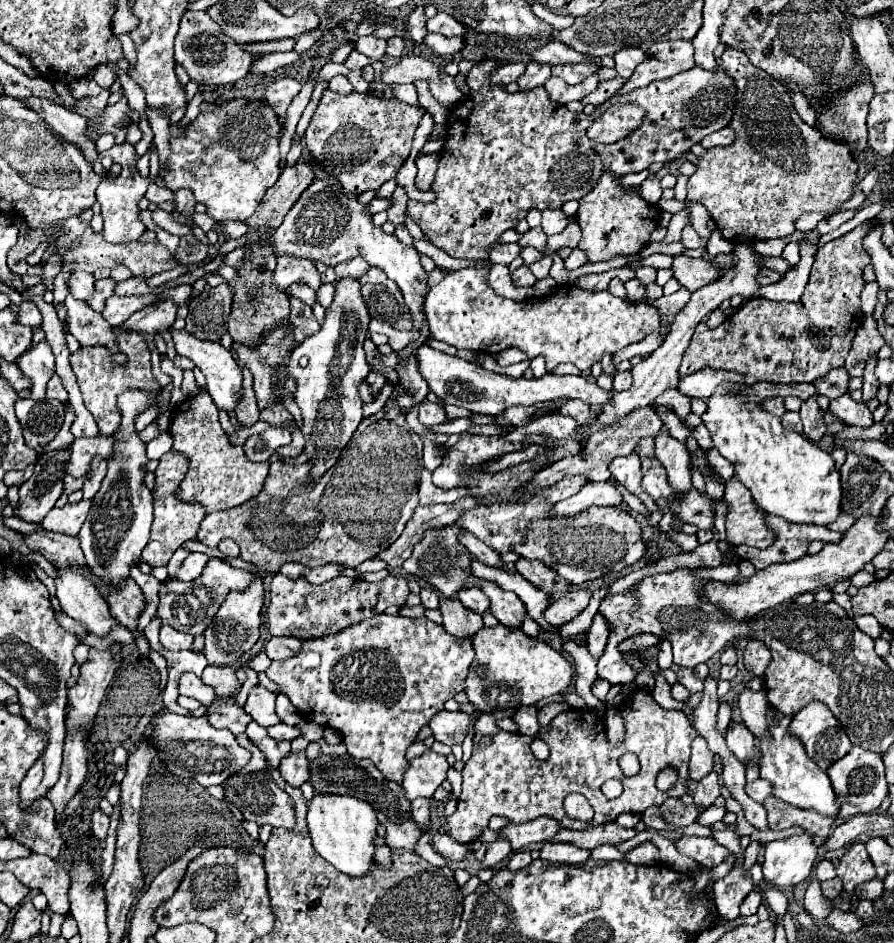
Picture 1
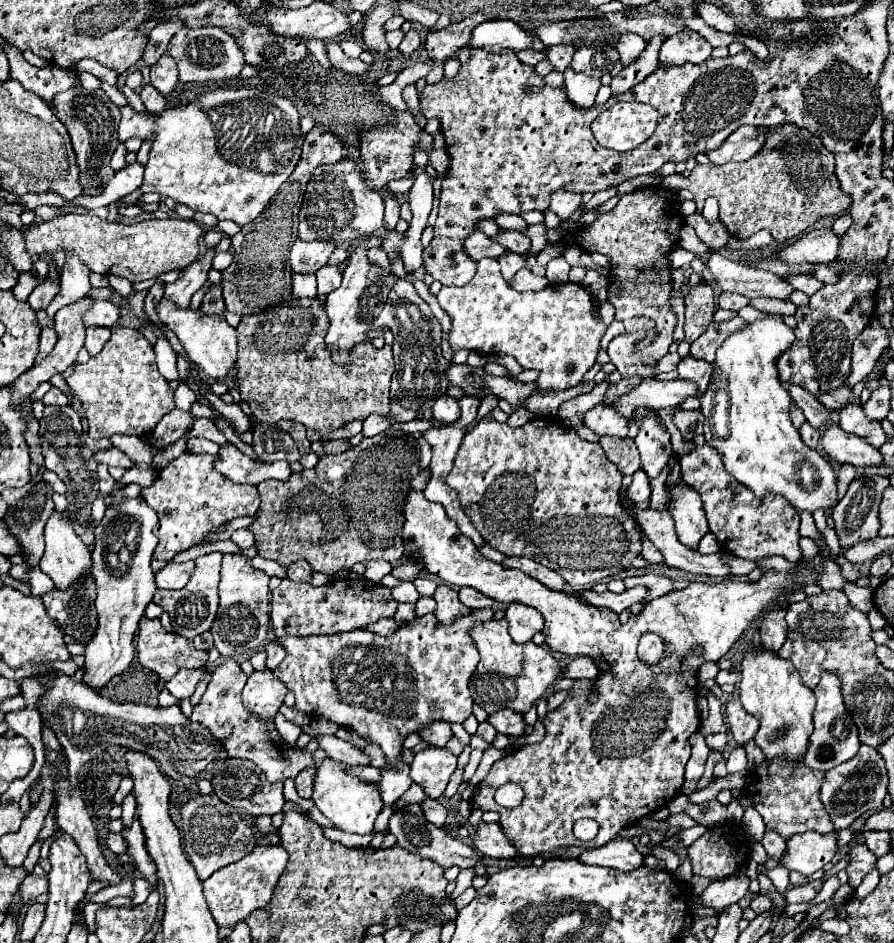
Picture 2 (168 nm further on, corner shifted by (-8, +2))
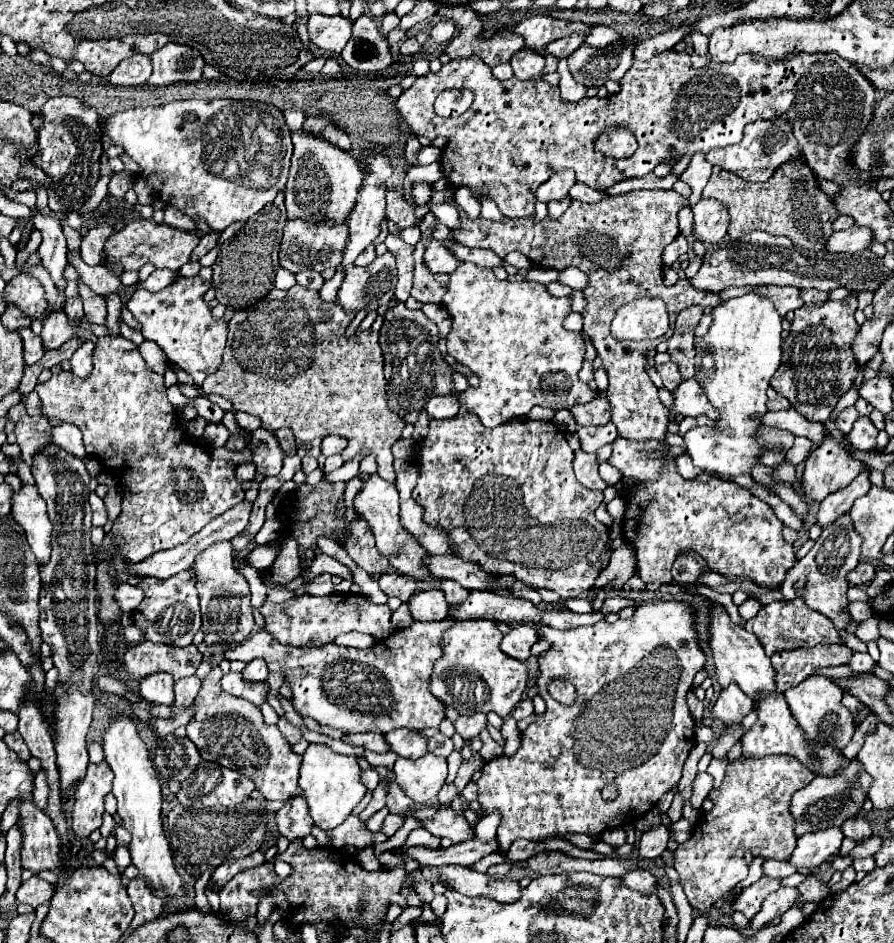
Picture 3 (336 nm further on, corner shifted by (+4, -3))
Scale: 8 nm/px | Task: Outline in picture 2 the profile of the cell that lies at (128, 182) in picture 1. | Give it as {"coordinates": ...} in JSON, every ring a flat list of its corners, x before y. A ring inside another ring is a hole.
{"coordinates":[[231,88,205,92,185,106,165,108,161,114,135,112,123,106,119,124,119,142,131,136,151,138,149,162,141,192,157,192,171,196,175,202,189,206,193,212,207,212,219,220,233,220,239,226,253,222,269,204,273,194,291,176,299,158,305,134,299,128,299,112,287,98,279,98,253,88]]}

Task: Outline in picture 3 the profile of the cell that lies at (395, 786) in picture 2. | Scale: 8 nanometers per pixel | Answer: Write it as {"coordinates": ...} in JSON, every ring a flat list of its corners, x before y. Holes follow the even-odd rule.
{"coordinates":[[443,619,443,621,429,621,429,623,413,621,413,625,407,627,405,631,395,631,391,635,391,641,379,641,369,649,339,647,335,643,323,645,323,647,291,647,291,645,281,645,267,631,259,631,251,635,247,643,235,647,233,651,227,651,225,659,229,661,239,659,245,663,253,661,255,657,265,659,271,673,281,673,285,677,285,683,293,693,295,711,301,717,311,717,331,729,339,729,347,733,377,731,381,735,387,735,399,727,421,731,427,727,439,727,439,723,445,719,445,703,429,691,429,679,433,675,435,661,443,657,441,637,455,623,459,621,457,619]]}

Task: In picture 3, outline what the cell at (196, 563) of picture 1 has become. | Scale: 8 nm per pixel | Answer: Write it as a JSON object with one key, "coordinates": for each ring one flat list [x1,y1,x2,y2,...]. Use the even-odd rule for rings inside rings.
{"coordinates":[[121,583,119,591,115,593,115,599,119,599,119,605,123,607,123,611,133,611,143,601,143,595,145,595,145,591,141,587]]}

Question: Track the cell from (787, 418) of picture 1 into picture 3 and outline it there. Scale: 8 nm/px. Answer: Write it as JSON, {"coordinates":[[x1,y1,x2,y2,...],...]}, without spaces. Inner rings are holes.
{"coordinates":[[795,437,795,443,793,447,787,451,787,459,795,465,803,463,807,459,807,455,811,453,811,441,809,439,803,439,803,437]]}

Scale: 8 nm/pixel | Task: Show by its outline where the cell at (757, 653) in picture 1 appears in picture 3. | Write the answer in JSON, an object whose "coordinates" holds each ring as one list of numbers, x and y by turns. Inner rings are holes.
{"coordinates":[[801,597,795,601,773,601,769,605,763,605,757,617,753,617,751,631,755,637,763,643,765,653,771,657,775,651,791,649,791,647,801,647,801,645,815,645,815,643,843,643,839,639,839,633,833,625,831,619,827,619,823,613,811,609,805,605]]}

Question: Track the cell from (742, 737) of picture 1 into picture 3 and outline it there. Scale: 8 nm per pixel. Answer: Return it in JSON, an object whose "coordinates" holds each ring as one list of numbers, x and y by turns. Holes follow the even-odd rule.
{"coordinates":[[731,683,731,687,723,689,719,699,713,705,715,717,719,717,725,723,725,727,741,723,741,719,751,709,753,709,751,699,747,699,747,695,743,695,743,691,739,691,739,687,735,687,735,683]]}

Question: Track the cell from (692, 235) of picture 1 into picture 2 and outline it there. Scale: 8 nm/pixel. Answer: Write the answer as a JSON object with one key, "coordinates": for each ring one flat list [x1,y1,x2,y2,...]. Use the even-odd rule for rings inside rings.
{"coordinates":[[693,212,693,214,687,216,685,220,687,220,689,226,693,226,693,228,697,230,699,238,701,238,711,250,723,248,723,246,729,242,729,238,731,238,731,234,727,232,727,228,723,226,721,220,717,220,717,222,711,224,711,222,707,222,707,220,703,218,701,212]]}

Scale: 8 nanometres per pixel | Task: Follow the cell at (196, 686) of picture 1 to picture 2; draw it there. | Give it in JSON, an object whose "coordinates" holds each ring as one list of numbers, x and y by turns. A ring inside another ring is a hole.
{"coordinates":[[179,670,171,680,165,682,165,688,179,700,191,698,191,694,195,692,195,686,203,674,205,674,205,670]]}

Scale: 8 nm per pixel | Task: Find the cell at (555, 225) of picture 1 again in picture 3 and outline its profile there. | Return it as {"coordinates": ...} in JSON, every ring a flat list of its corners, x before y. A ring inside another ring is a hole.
{"coordinates":[[559,171,537,189,537,201,563,201,569,197,569,189,575,185,573,171]]}

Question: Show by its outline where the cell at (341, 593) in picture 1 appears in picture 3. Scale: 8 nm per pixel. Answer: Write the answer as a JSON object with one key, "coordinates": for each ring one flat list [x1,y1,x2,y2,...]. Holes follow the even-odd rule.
{"coordinates":[[303,593,285,603,265,601,259,611,265,617,265,631,283,645,321,647,333,643,337,635,347,631,369,633,381,641,393,631,389,605,375,605,365,595,355,595,355,593,331,593,323,597]]}

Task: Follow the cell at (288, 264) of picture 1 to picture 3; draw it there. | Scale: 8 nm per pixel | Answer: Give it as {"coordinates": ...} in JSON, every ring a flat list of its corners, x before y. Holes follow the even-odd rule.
{"coordinates":[[303,219,287,221,287,225,283,229,281,251,279,251,281,267,291,273,299,273,305,269,323,271,327,267,337,267,339,259,341,259,343,243,347,243,347,225,345,223,343,223,343,227,335,227,335,223,319,223,319,227,309,227]]}

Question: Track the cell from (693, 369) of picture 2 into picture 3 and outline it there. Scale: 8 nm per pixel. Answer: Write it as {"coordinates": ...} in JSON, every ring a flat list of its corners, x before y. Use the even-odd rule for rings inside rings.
{"coordinates":[[667,361,667,363,663,363,663,365,655,365,655,369,657,369,657,373,661,375,663,387,665,387,667,391,671,391,671,387,677,387,677,385,683,381,683,375,681,375,681,371,679,371,679,365,673,363,673,361]]}

